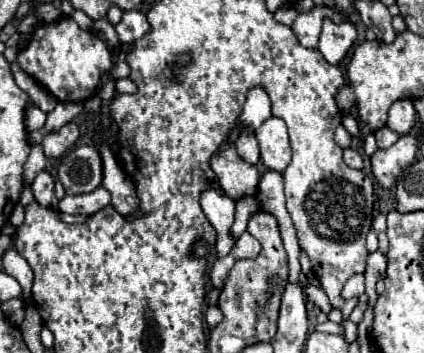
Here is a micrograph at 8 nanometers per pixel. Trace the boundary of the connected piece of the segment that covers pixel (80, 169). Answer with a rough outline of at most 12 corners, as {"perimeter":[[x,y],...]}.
{"perimeter":[[94,146],[64,154],[58,180],[66,194],[86,194],[102,182]]}

